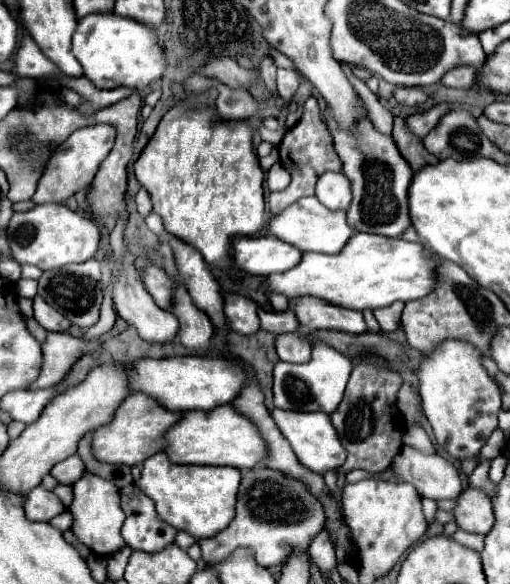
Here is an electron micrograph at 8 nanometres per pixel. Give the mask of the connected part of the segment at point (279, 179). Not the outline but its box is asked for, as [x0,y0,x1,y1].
[267,163,289,191]

